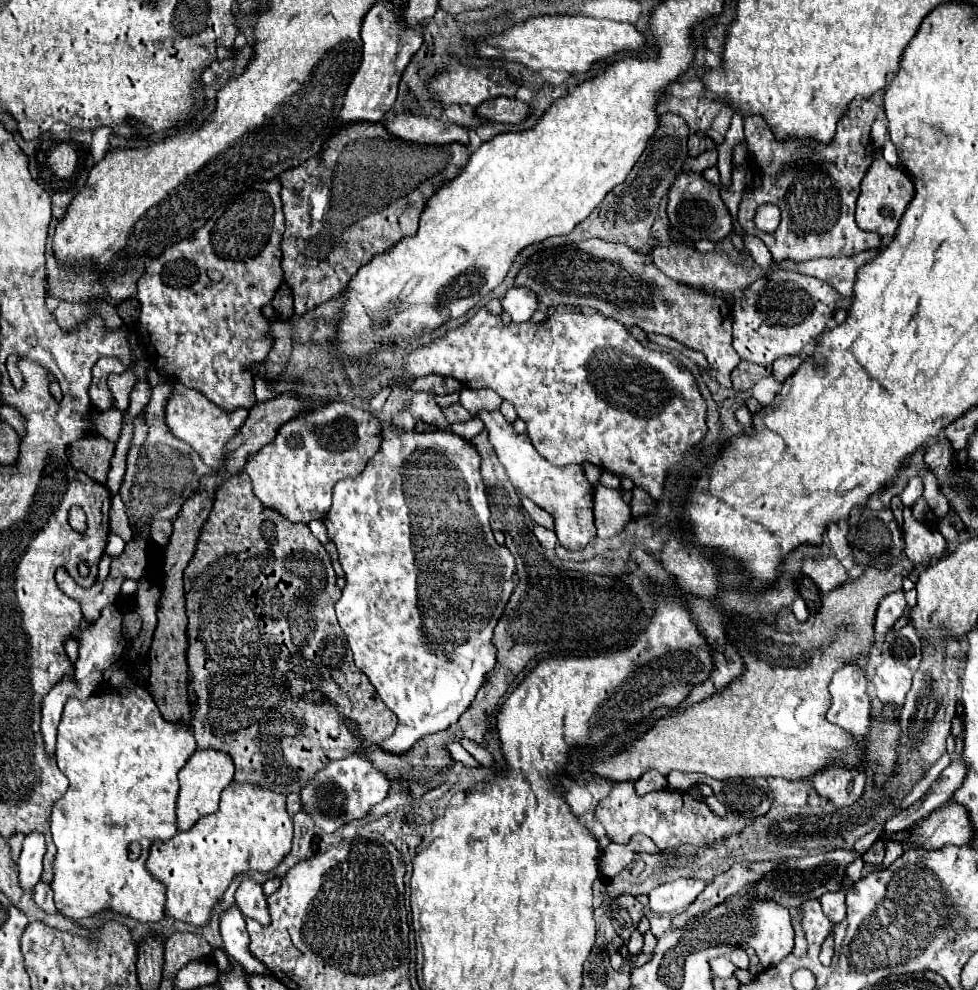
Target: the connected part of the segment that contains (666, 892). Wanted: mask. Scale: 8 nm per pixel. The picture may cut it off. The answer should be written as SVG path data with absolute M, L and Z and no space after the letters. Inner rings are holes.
M677 879L659 885L649 893L649 909L657 913L679 913L687 909L703 889L705 881L701 879Z

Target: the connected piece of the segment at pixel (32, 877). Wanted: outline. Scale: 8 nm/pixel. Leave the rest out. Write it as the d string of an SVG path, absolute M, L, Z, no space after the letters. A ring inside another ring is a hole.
M31 831L25 835L21 857L17 859L19 865L19 883L23 889L33 889L41 879L43 871L43 855L45 855L45 835L39 831Z

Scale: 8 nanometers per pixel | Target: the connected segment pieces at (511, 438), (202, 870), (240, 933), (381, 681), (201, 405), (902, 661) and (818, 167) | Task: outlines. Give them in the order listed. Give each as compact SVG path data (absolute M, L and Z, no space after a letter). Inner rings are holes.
M481 411L479 419L485 423L491 437L491 445L495 447L495 453L499 461L503 463L511 483L517 487L519 495L529 497L535 505L545 509L555 519L555 535L559 543L569 551L583 549L589 539L597 535L595 529L595 517L593 517L593 495L595 487L587 481L583 475L581 465L567 465L567 467L555 467L543 459L537 449L531 445L531 439L523 433L517 433L513 429L513 423L509 423L499 411Z
M231 783L221 793L221 805L213 815L201 817L189 831L179 831L167 841L157 841L149 849L147 869L163 879L167 885L167 903L165 911L175 919L187 921L191 925L205 925L209 921L211 909L221 899L223 891L229 887L235 875L251 873L251 871L271 871L281 863L281 859L291 851L293 841L293 819L287 813L287 797L281 793L273 793L267 787L259 787L253 783Z
M233 905L231 909L219 915L219 931L221 931L221 939L227 955L239 961L247 969L247 973L269 973L267 967L263 967L263 963L259 963L259 959L255 959L247 951L249 935L245 929L245 919L237 905Z
M383 423L381 449L371 457L371 461L367 463L365 471L359 477L343 479L333 487L333 505L327 511L327 515L323 517L329 539L335 543L333 545L329 541L325 545L325 549L331 555L331 563L333 563L337 577L343 577L343 571L345 571L345 581L347 581L345 587L343 587L343 597L335 605L339 625L343 627L343 631L347 635L349 647L351 647L353 657L355 657L355 665L369 677L369 681L377 689L383 703L399 719L395 733L379 743L379 747L387 753L395 753L395 755L405 753L421 737L447 729L471 705L471 701L475 699L487 671L491 671L491 667L495 665L497 647L493 645L493 629L495 629L495 625L497 625L515 585L517 585L515 559L513 559L513 555L509 553L507 547L497 545L493 531L489 527L489 503L487 503L483 477L479 475L481 457L479 457L479 453L467 453L467 451L469 451L469 443L465 439L457 437L457 435L451 435L451 433L445 433L445 431L431 431L431 433L399 431L391 423ZM467 507L473 511L473 523L467 523L465 517L463 517L467 513Z
M175 383L173 391L167 399L167 407L165 407L165 421L167 421L167 427L171 429L171 433L175 433L181 441L189 443L199 453L203 463L209 465L211 469L215 469L215 467L219 467L219 463L223 463L223 447L225 447L227 439L231 439L231 435L235 435L235 431L239 431L239 427L243 425L243 419L247 419L247 409L239 407L239 409L227 413L221 407L217 407L215 403L207 401L205 395L201 395L195 389L185 387L183 383Z
M905 625L901 629L891 629L887 633L887 637L885 637L885 643L881 647L881 653L883 653L883 661L877 667L877 673L873 677L877 699L881 703L903 705L903 699L905 699L907 691L911 689L913 673L917 671L919 661L921 661L921 639L919 639L915 627L913 625Z
M855 99L855 103L851 103L847 115L837 123L837 133L827 147L819 147L819 143L801 141L801 139L779 143L771 135L771 129L767 129L763 119L751 119L751 117L743 119L745 139L747 139L747 145L751 147L753 163L755 163L755 167L759 167L763 171L763 185L759 189L753 189L751 193L743 195L743 201L741 201L739 213L737 213L737 221L741 223L743 231L757 235L767 245L767 249L773 255L773 261L779 263L783 259L807 261L807 259L817 259L817 257L845 257L845 255L857 255L865 249L881 247L879 235L875 235L871 231L863 231L855 223L855 201L859 195L859 183L861 183L863 175L867 173L867 167L871 165L873 153L875 153L871 139L869 139L869 131L871 131L871 125L873 125L877 113L879 113L879 107L873 101ZM765 203L773 203L781 209L781 223L775 233L763 233L763 231L755 229L755 223L753 223L755 209Z

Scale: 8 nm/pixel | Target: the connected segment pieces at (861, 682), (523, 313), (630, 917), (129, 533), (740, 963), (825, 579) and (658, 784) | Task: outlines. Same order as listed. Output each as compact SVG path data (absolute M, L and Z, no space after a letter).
M857 665L839 669L829 683L833 705L827 711L827 719L849 731L861 745L867 741L871 723L867 683L865 671Z
M513 287L503 297L503 309L511 315L513 321L529 321L537 311L539 301L537 295L529 287Z
M619 895L615 899L609 899L607 915L611 917L617 935L621 939L629 939L643 915L643 905L633 895Z
M119 497L113 501L113 507L109 511L109 527L115 535L119 535L121 539L125 541L131 541L133 539L133 529L129 525L129 519L127 519L127 513L125 513L125 507L123 503L119 501Z
M740 946L736 947L735 950L730 953L730 960L738 969L749 968L749 957L746 951Z
M835 557L827 559L807 559L803 561L803 571L815 581L815 585L823 593L831 593L845 581L849 581L849 573L843 569L843 565Z
M647 771L637 783L635 783L635 791L639 795L645 795L645 793L651 793L651 791L659 791L667 787L667 777L661 775L659 771Z

